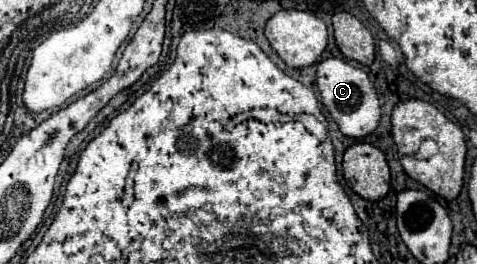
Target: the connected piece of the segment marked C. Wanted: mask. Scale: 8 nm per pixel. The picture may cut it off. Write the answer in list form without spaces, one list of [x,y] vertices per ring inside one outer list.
[[[328,57],[328,59],[318,63],[316,85],[320,89],[324,107],[328,109],[328,113],[332,115],[332,119],[338,123],[340,131],[346,137],[356,137],[358,139],[358,137],[370,135],[378,127],[381,118],[380,101],[372,81],[366,75],[366,71],[362,71],[360,67],[350,65],[344,59]]]

